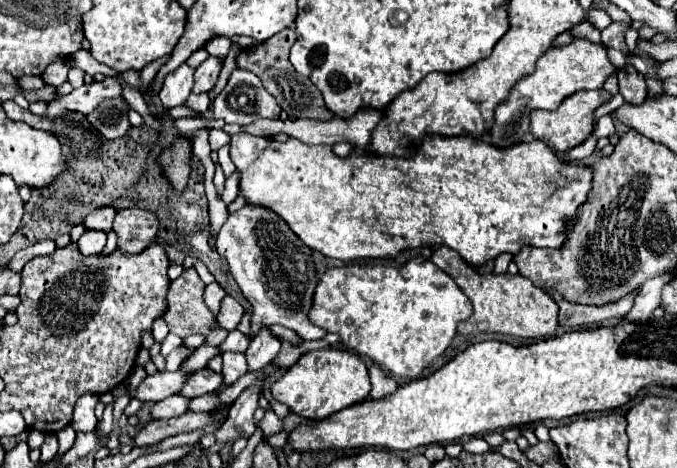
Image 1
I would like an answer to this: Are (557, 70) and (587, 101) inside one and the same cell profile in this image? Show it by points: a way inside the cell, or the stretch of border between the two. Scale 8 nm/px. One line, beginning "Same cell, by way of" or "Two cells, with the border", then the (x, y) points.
Two cells, with the border (529, 133), (529, 114), (531, 110), (556, 110), (567, 96), (572, 96), (580, 91), (599, 91), (603, 89)

